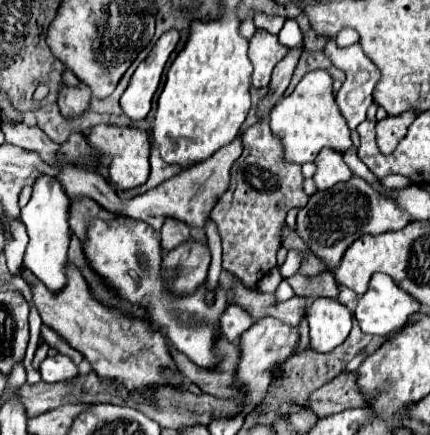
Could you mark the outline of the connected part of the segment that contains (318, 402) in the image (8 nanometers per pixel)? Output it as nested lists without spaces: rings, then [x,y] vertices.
[[[341,373],[331,383],[311,395],[311,407],[317,417],[327,417],[351,407],[367,407],[369,399],[357,387],[357,373]]]

